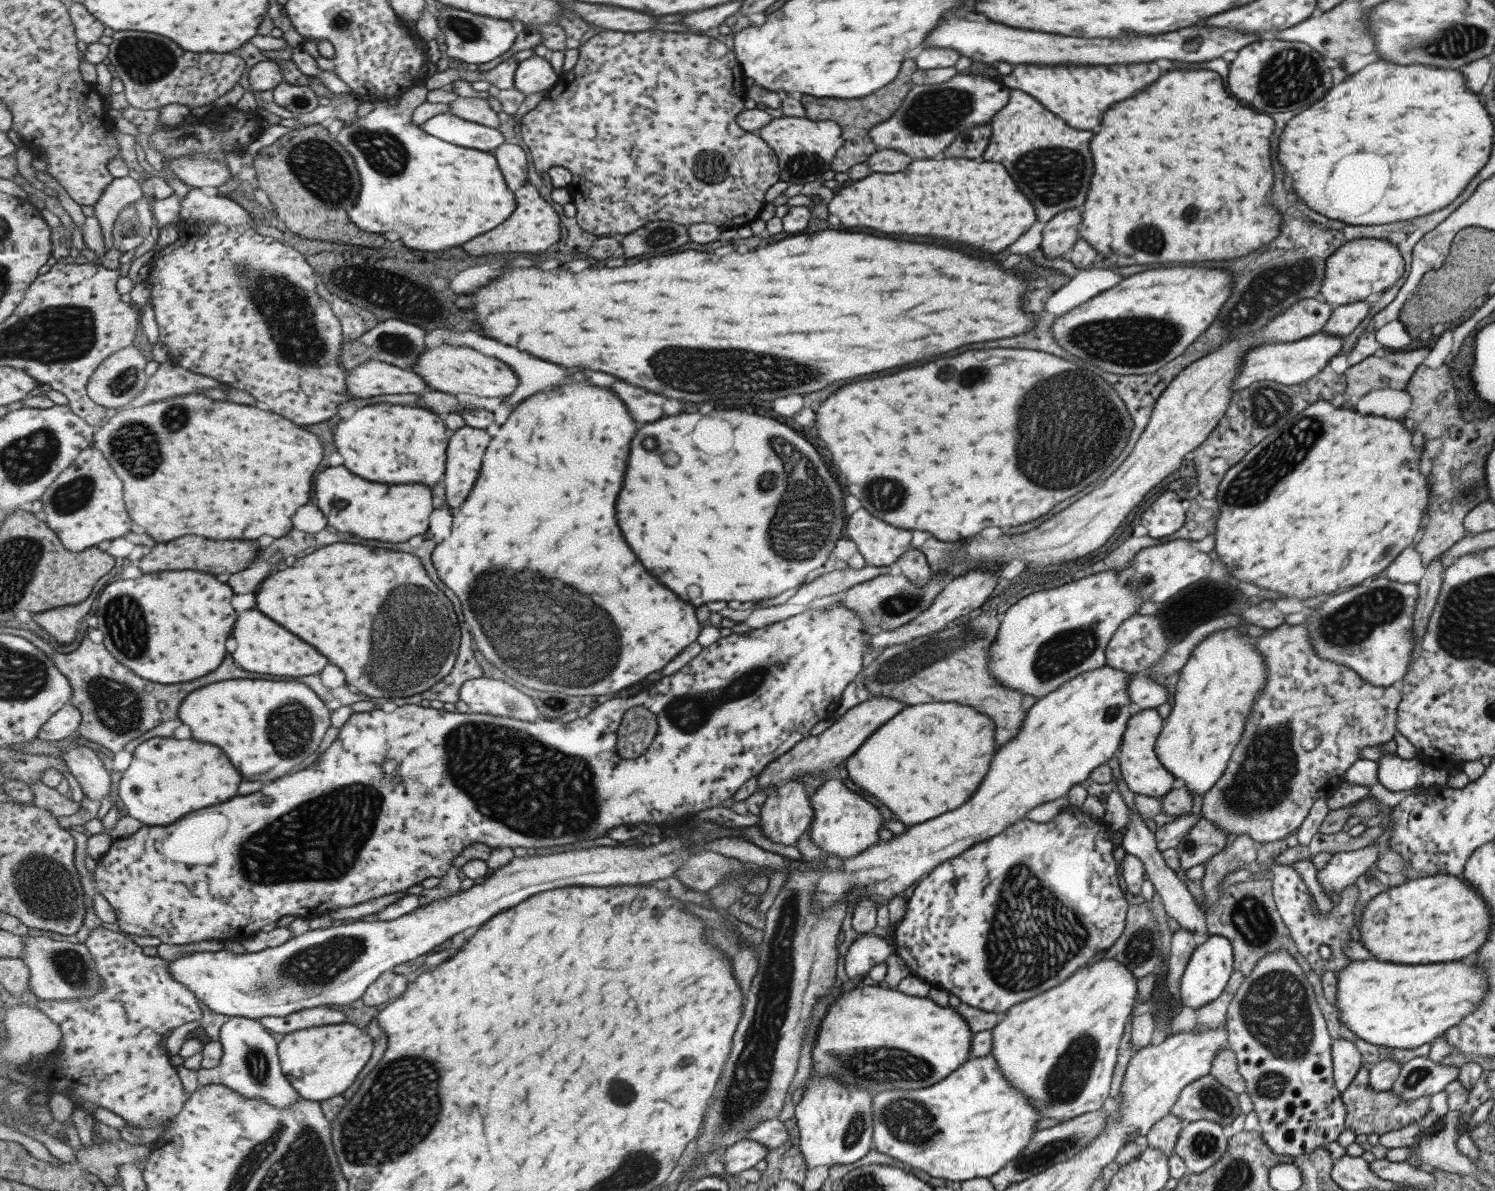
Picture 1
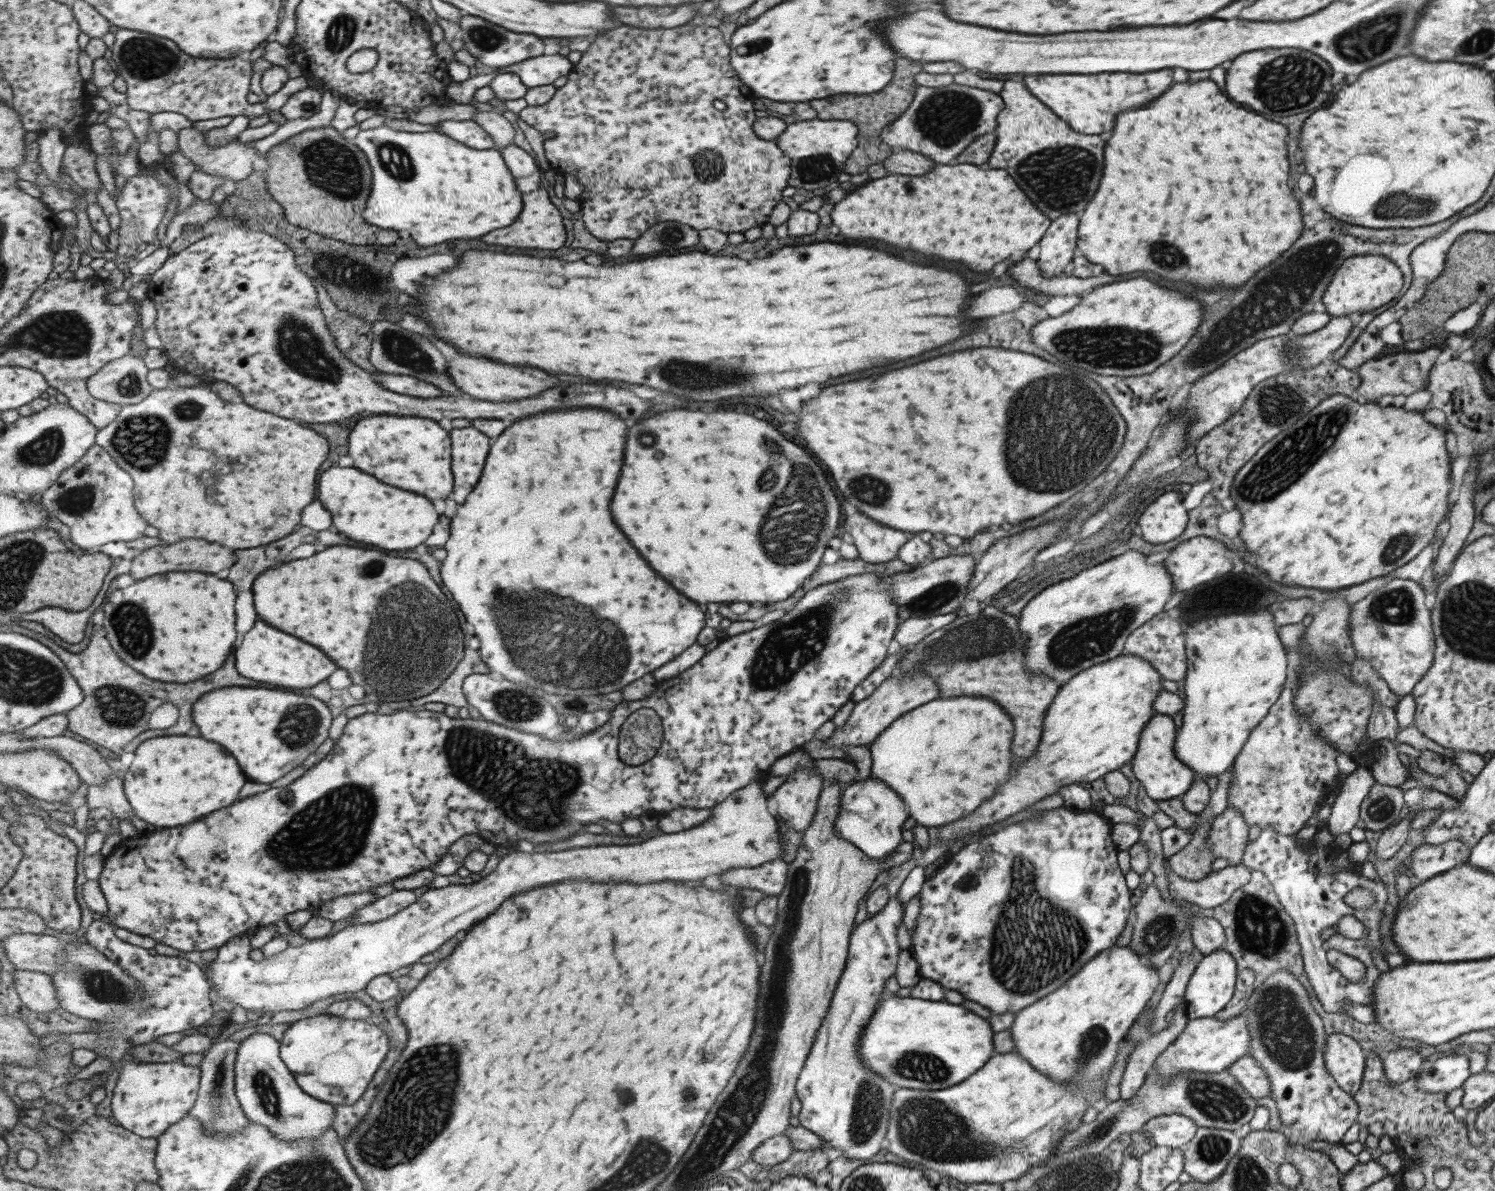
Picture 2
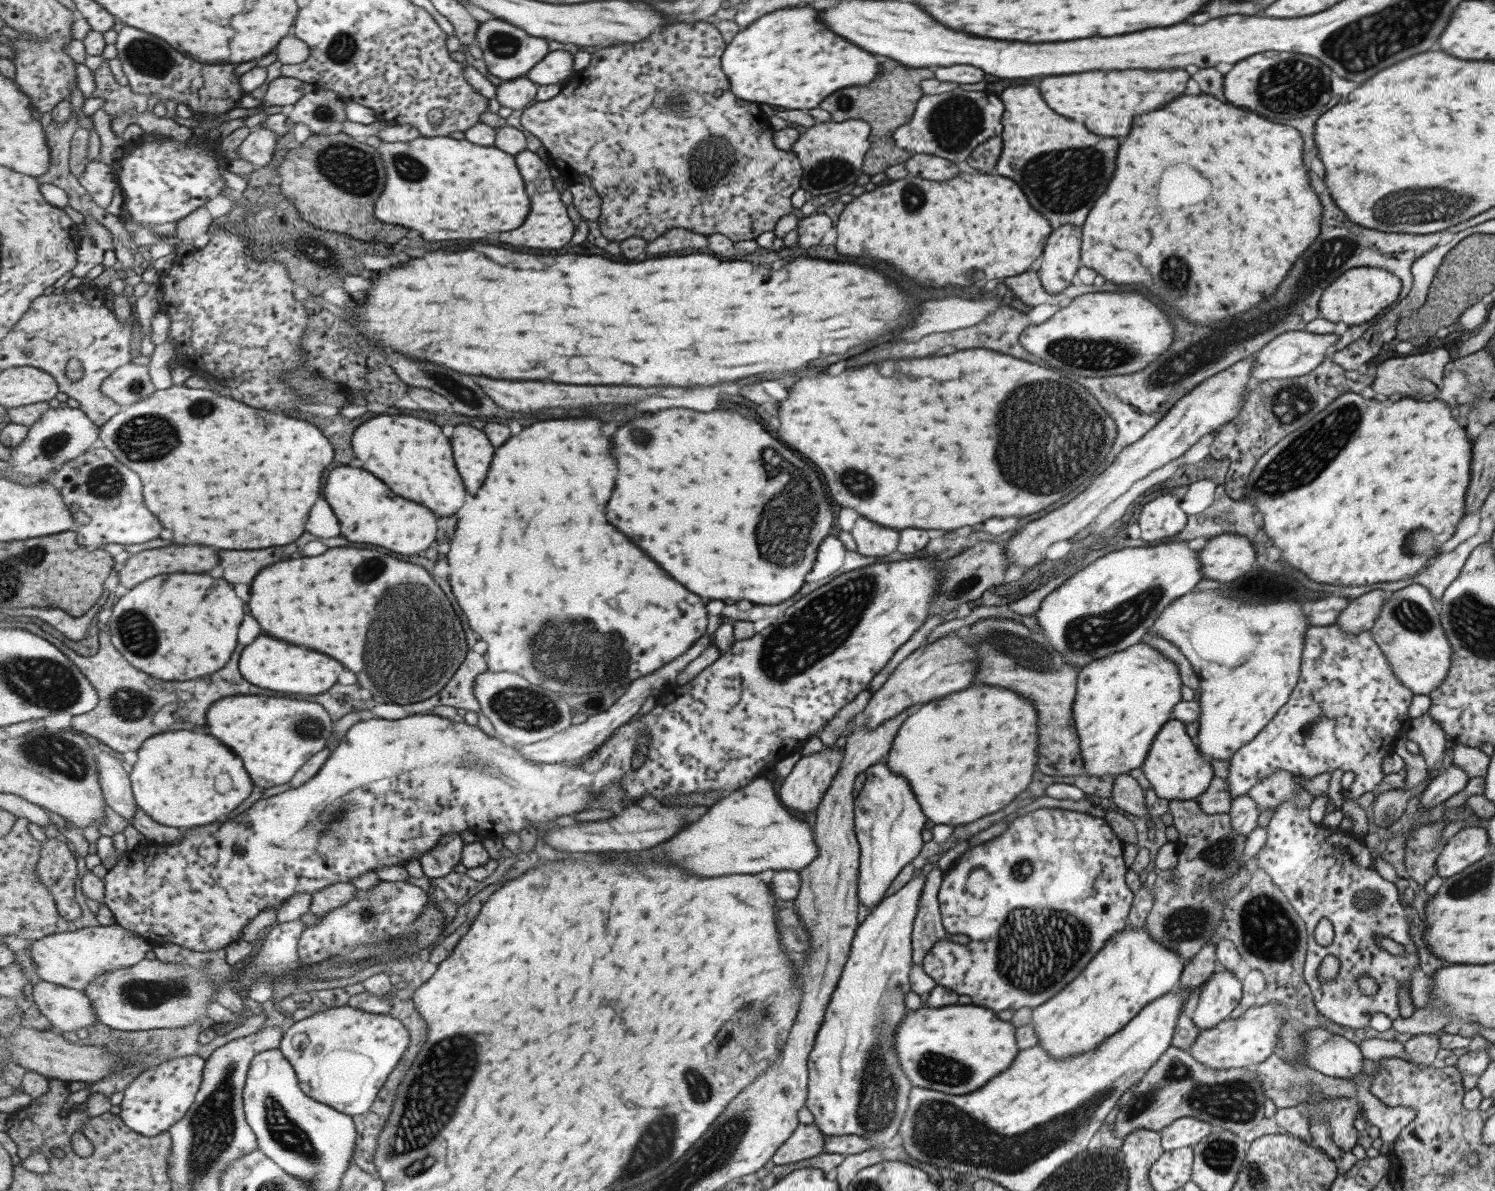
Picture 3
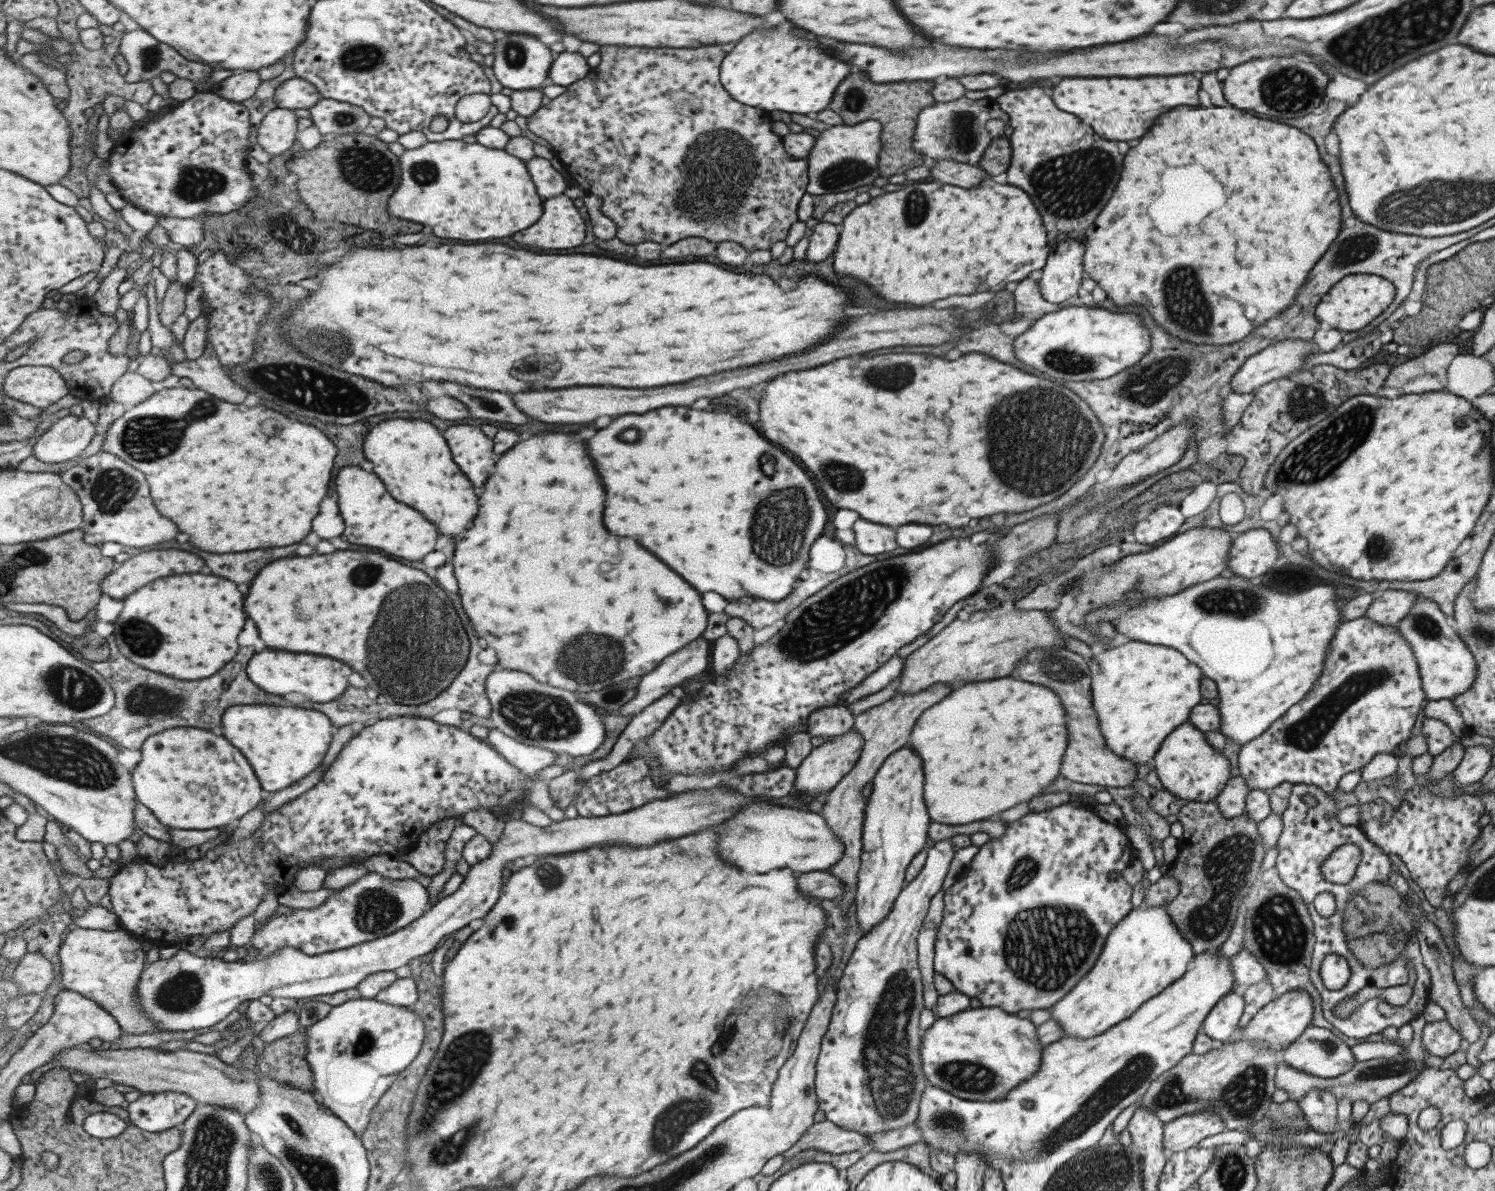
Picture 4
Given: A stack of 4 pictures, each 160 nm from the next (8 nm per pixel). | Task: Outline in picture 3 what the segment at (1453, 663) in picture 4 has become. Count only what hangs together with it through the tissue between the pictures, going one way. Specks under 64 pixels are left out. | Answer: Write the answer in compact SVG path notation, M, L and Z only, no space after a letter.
M1408 584L1388 592L1377 618L1369 628L1371 639L1389 663L1395 679L1411 691L1411 695L1429 695L1449 674L1453 651L1441 628L1438 612L1433 609L1433 598L1424 586Z

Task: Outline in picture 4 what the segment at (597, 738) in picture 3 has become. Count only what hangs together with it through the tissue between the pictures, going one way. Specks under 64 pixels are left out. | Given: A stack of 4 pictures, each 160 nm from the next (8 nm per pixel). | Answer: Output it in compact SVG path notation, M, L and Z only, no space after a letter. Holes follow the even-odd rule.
M702 637L685 646L685 649L679 650L676 654L665 658L665 661L660 666L657 666L656 670L642 676L641 682L636 690L637 696L629 704L621 707L619 712L615 713L634 717L644 708L649 707L653 702L665 696L668 692L671 692L676 686L681 686L685 680L693 678L693 676L697 676L701 672L705 672L709 668L709 646L710 641ZM495 726L489 731L487 741L502 755L505 755L505 758L508 758L523 774L527 774L534 779L538 777L538 772L548 766L555 765L555 760L560 755L560 753L548 748L531 746L516 741Z

